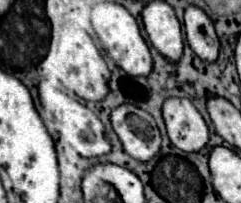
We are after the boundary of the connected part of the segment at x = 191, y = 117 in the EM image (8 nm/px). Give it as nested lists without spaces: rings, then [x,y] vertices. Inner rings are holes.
[[[169,98],[163,104],[163,118],[169,140],[183,152],[199,152],[209,142],[209,128],[203,116],[187,98]]]

